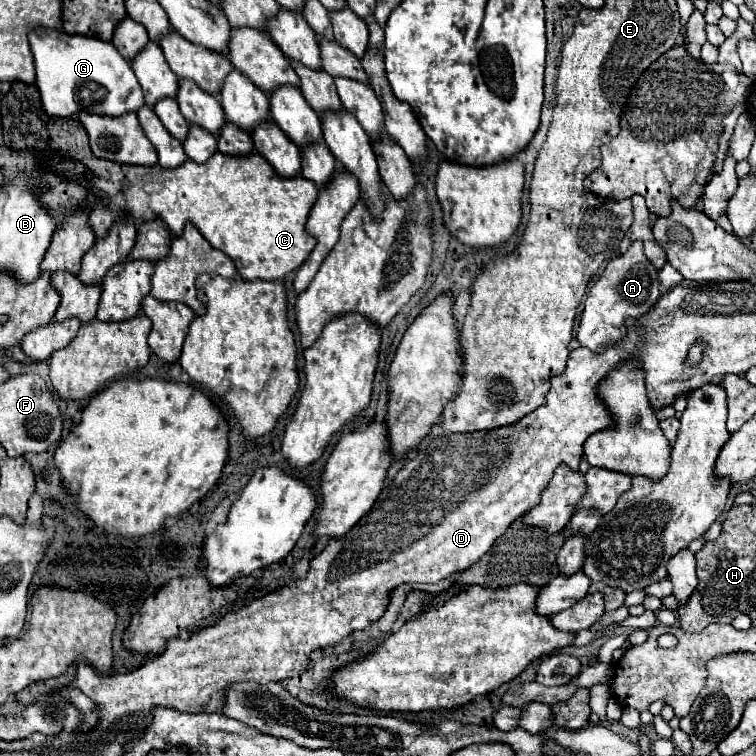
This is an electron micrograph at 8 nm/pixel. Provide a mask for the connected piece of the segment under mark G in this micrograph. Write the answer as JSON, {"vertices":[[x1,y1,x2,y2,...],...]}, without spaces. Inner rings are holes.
{"vertices":[[34,27,28,33,28,39,36,65,36,85,48,115,72,117,78,111,86,111,118,117,128,111,138,111,144,105,144,95,130,63,112,43,64,35,64,31,48,27]]}

